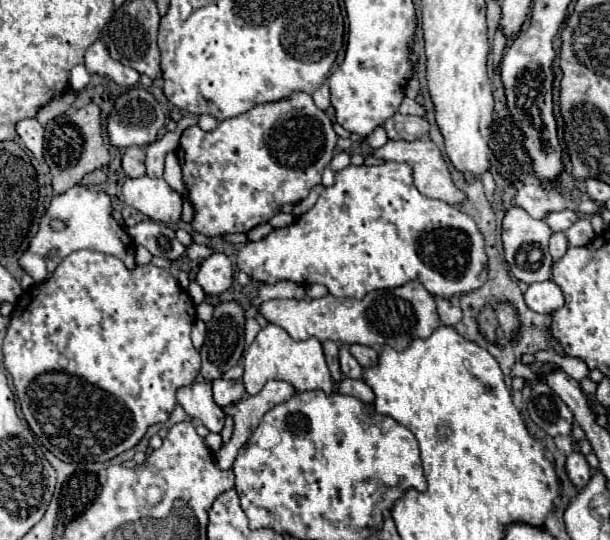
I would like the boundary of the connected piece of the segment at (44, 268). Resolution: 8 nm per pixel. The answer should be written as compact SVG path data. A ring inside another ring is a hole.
M74 184L74 186L70 186L70 190L52 198L46 214L40 220L38 234L30 240L30 246L28 246L26 254L22 254L18 258L18 264L26 274L30 274L34 278L36 284L40 284L56 270L56 266L62 262L62 258L66 258L68 254L72 254L76 250L84 250L84 248L118 256L126 264L128 270L134 270L134 266L136 266L134 242L114 220L110 196L106 192L96 192L96 190L88 190L82 184ZM54 218L58 218L66 224L62 232L54 232L50 228L50 220L54 220Z

